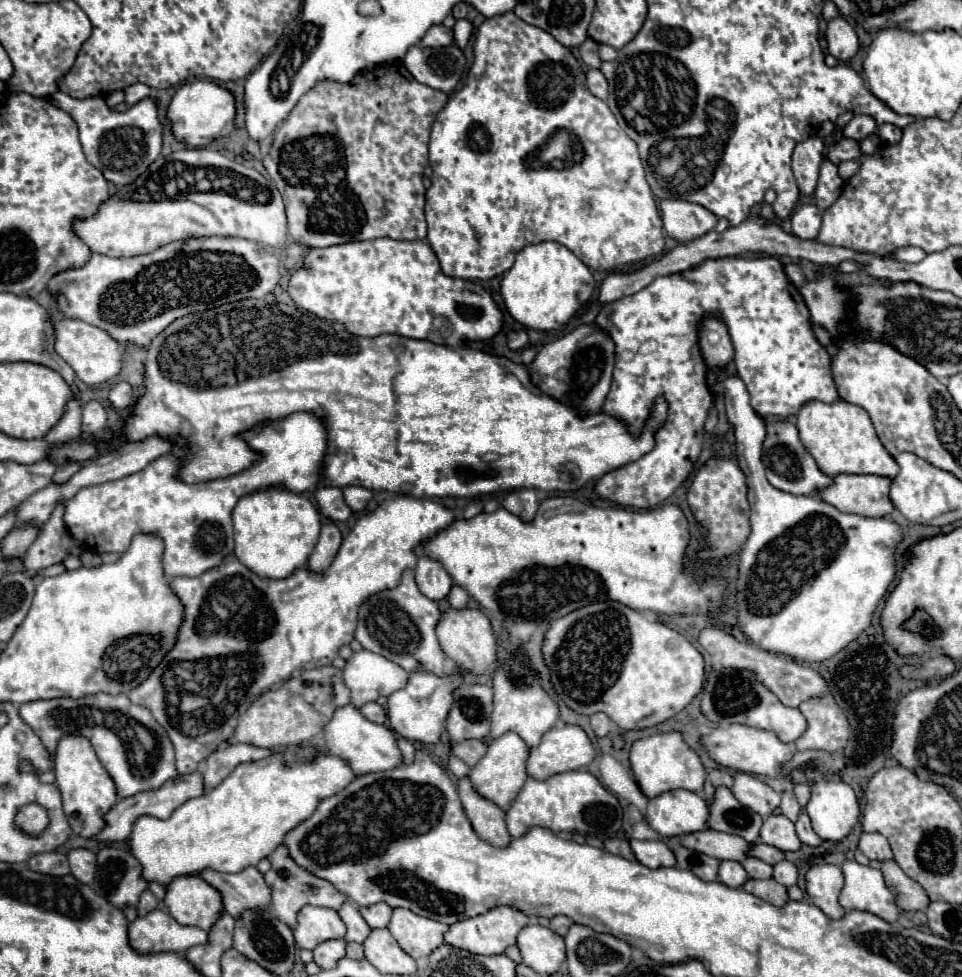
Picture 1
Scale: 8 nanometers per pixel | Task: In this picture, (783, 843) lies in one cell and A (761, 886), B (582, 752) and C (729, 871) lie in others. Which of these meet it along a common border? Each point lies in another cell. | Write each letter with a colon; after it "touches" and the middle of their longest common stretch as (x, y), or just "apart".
A: apart
B: apart
C: apart

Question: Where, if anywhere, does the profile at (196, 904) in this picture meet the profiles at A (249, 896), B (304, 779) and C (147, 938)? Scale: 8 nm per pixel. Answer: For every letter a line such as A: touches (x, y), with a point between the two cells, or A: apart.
A: touches (213, 888)
B: touches (179, 875)
C: touches (180, 922)

